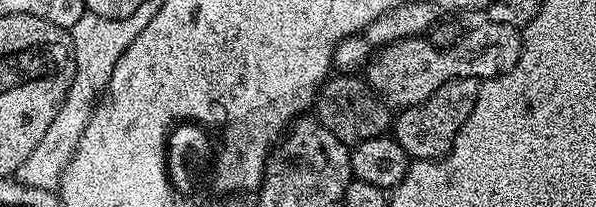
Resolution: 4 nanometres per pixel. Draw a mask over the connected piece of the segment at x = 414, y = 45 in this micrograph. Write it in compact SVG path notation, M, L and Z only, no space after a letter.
M481 22L477 28L465 31L448 48L439 48L428 38L387 44L375 53L372 63L366 69L366 79L373 92L385 104L403 110L424 104L426 98L434 94L434 90L454 78L474 78L483 82L514 70L514 66L518 66L518 58L522 58L523 45L521 29Z

